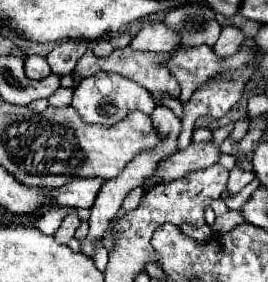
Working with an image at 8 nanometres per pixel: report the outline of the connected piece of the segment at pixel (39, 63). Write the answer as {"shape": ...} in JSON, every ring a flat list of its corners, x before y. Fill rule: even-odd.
{"shape":[[27,56,25,58,25,74,33,80,45,78,51,74,51,68,43,56]]}

